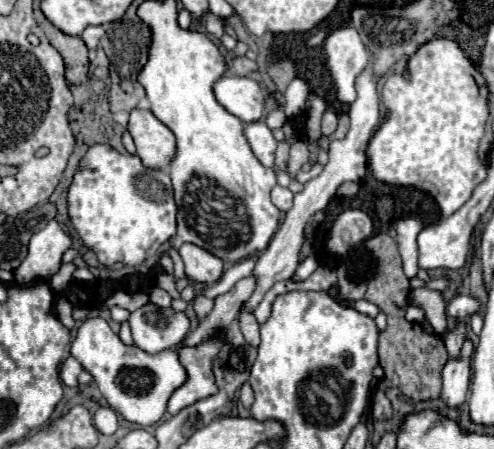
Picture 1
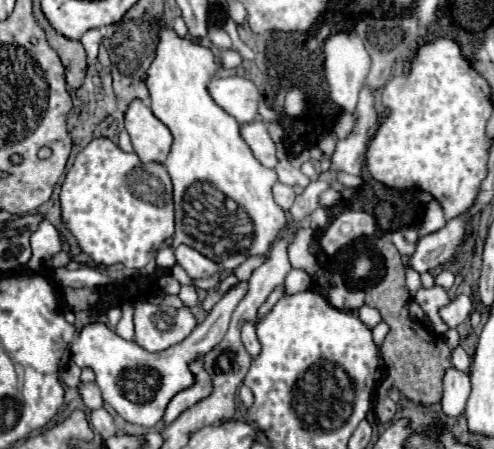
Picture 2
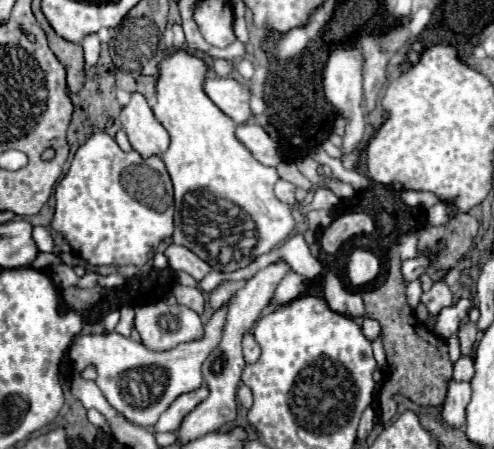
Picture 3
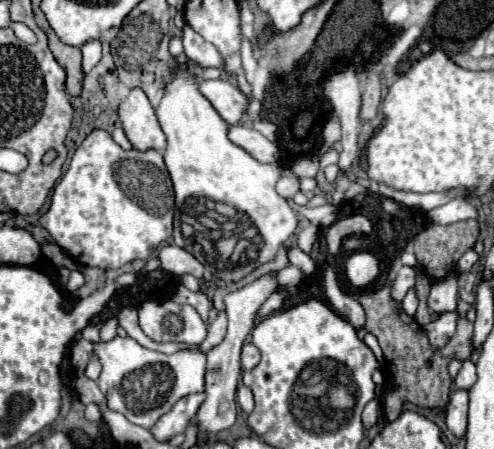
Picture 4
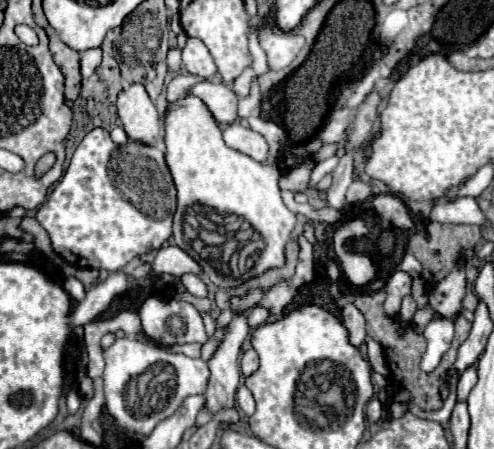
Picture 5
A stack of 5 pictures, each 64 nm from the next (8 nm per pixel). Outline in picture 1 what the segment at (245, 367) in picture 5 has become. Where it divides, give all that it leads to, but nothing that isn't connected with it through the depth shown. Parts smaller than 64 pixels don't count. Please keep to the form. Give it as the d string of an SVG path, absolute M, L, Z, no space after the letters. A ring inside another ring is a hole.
M240 310L238 322L240 322L240 330L242 330L246 342L252 344L252 346L258 346L258 342L260 342L260 332L258 332L260 326L258 326L254 314L248 312L248 310Z

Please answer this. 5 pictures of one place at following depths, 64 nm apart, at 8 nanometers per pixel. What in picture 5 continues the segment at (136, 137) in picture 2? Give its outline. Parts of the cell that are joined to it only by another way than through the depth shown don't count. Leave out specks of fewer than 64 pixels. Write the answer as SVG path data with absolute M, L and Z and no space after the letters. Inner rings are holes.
M132 84L118 94L118 116L130 140L156 146L162 142L160 116L142 84Z

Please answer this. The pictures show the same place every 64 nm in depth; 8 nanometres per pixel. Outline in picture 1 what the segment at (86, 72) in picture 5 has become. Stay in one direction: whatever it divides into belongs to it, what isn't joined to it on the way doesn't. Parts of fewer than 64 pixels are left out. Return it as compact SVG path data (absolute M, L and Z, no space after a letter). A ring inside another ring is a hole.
M88 26L84 32L82 32L82 40L86 42L86 46L90 50L94 50L100 42L100 38L104 36L104 28L102 26Z

